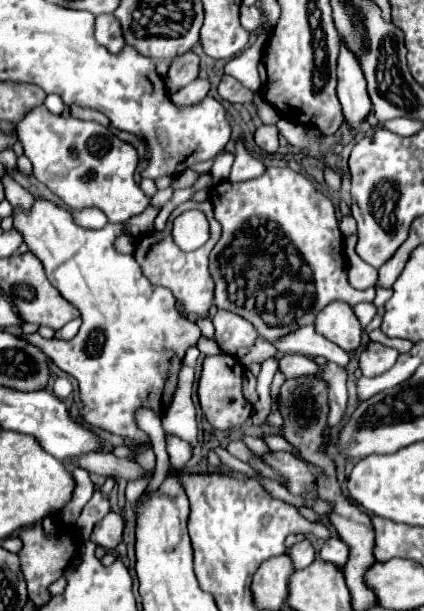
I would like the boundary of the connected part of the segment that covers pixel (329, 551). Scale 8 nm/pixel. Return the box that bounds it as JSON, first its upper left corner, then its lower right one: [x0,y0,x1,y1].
[319,538,349,568]

